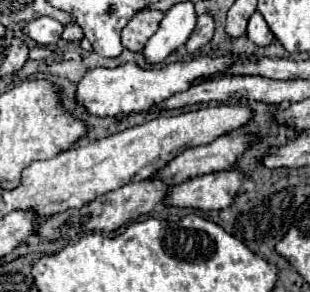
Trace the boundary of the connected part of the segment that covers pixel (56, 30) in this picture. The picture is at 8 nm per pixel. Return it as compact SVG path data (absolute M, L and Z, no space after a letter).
M39 17L27 25L27 37L41 47L53 47L61 39L63 25L51 17Z

